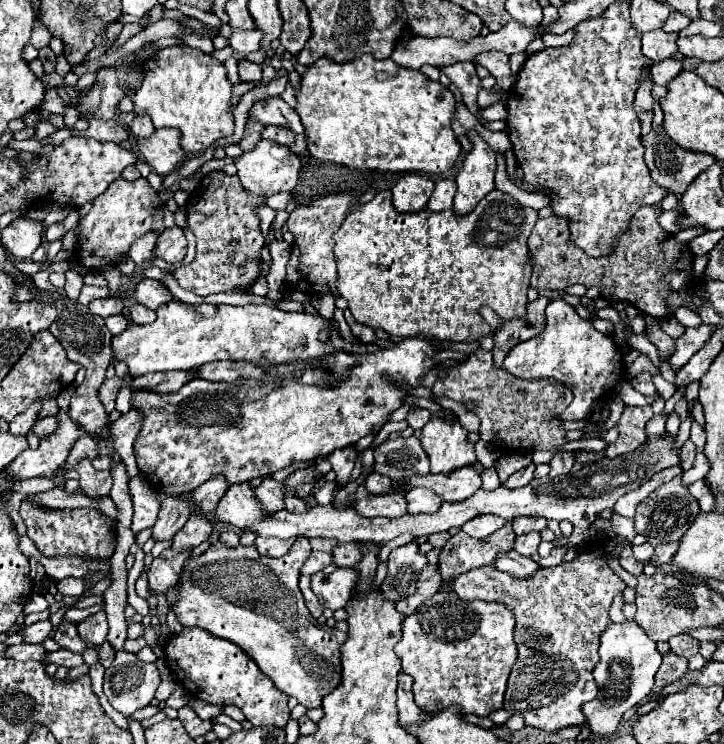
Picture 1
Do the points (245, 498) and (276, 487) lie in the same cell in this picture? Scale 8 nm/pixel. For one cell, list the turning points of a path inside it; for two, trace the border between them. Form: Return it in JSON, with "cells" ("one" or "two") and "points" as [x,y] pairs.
{"cells":"two","points":[[254,490],[256,500],[260,503],[260,508],[262,509],[264,515]]}

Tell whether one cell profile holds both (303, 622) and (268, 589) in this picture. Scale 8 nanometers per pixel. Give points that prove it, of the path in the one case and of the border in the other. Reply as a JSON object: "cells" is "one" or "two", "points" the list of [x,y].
{"cells":"one","points":[[287,610]]}

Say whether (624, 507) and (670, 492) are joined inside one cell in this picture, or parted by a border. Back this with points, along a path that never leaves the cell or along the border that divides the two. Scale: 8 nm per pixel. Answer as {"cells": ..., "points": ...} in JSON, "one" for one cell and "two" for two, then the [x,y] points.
{"cells":"two","points":[[634,518],[637,507],[643,501],[646,501],[647,497],[657,487],[663,486],[663,483],[668,483],[676,476],[681,476]]}

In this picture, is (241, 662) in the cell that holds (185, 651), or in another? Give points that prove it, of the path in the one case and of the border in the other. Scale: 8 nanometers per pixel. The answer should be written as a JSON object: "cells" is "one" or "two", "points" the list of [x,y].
{"cells":"one","points":[[190,650],[205,664]]}

